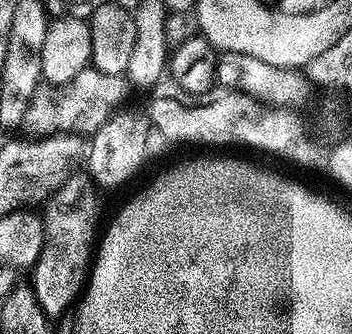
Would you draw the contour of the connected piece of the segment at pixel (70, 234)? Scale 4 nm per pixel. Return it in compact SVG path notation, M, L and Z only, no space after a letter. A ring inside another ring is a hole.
M73 173L43 204L45 240L37 262L31 268L31 286L46 316L61 315L69 306L70 310L82 294L95 254L95 236L99 231L97 194L98 188L90 175Z

